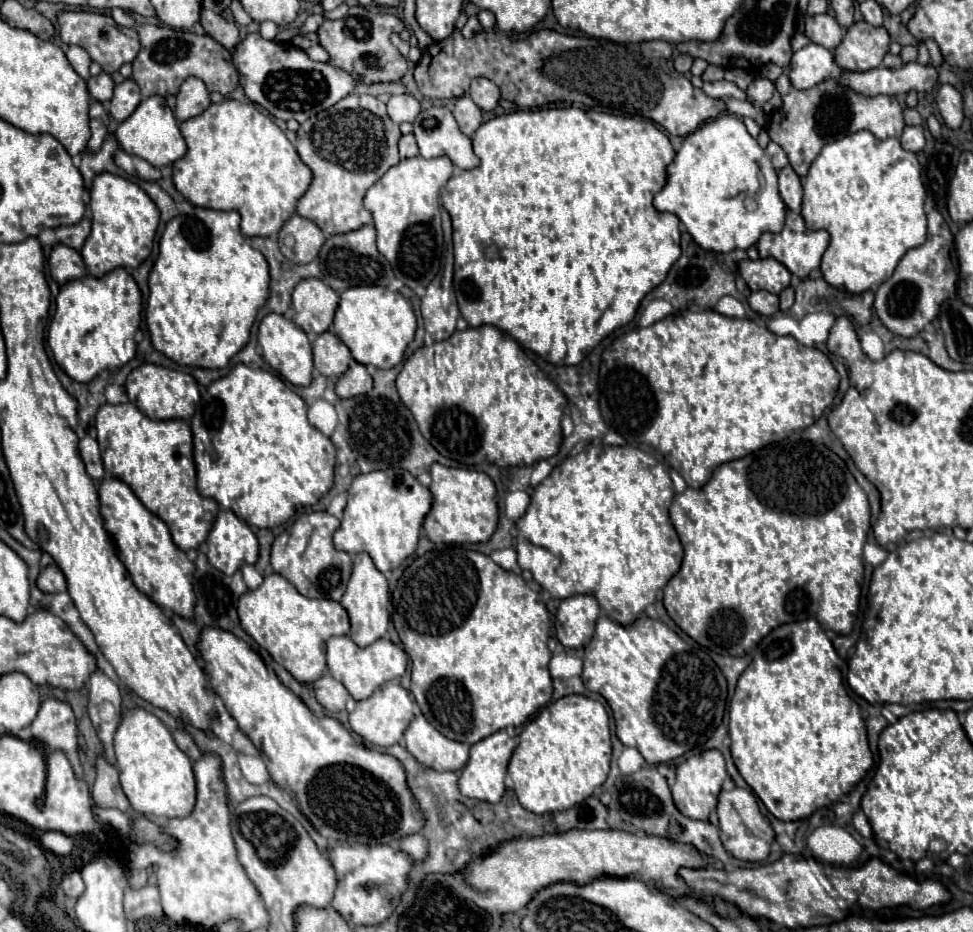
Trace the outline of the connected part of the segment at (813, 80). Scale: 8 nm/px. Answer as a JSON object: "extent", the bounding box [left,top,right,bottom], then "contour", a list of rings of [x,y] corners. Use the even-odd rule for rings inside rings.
{"extent":[788,43,841,89],"contour":[[[810,43],[792,55],[788,77],[796,89],[810,89],[824,79],[838,79],[841,73],[832,51]]]}

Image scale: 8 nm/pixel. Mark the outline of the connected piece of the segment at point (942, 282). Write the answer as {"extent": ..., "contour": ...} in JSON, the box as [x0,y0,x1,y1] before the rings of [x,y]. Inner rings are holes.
{"extent":[874,209,956,337],"contour":[[[932,209],[928,213],[928,239],[924,245],[910,249],[898,263],[894,275],[884,281],[874,299],[874,309],[880,317],[880,321],[896,335],[902,337],[914,337],[918,331],[922,331],[940,309],[940,303],[944,299],[956,297],[956,273],[952,271],[950,263],[950,247],[954,245],[952,233],[944,217]]]}

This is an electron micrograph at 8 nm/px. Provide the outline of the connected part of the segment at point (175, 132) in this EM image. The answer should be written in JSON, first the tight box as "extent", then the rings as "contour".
{"extent":[116,95,186,167],"contour":[[[152,95],[152,97],[144,99],[136,107],[136,111],[118,125],[116,137],[118,137],[118,143],[122,145],[122,149],[126,153],[138,155],[154,167],[172,165],[176,159],[180,159],[186,153],[186,141],[180,135],[178,121],[174,117],[172,109],[166,105],[164,97],[160,97],[160,95]]]}

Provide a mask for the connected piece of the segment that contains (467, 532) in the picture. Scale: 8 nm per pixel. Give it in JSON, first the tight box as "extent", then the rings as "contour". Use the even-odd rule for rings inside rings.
{"extent":[424,463,498,543],"contour":[[[434,463],[430,467],[432,507],[424,519],[426,537],[434,543],[484,543],[498,525],[498,507],[494,501],[496,487],[481,471],[454,468]]]}

